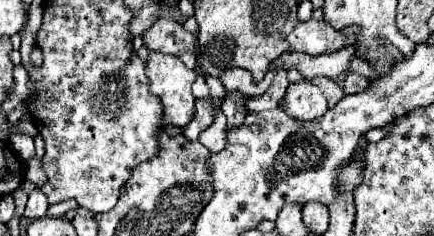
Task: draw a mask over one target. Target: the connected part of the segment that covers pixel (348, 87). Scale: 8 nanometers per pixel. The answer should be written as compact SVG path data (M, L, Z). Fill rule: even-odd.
M349 72L347 78L343 80L343 90L345 90L347 94L359 94L359 92L363 92L367 86L369 86L369 80L363 78L363 76L359 76L359 74L355 74L355 72Z

